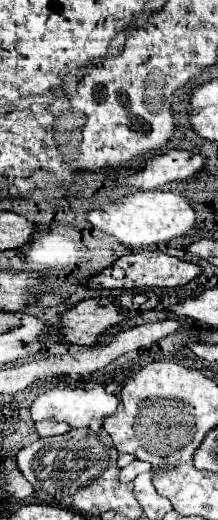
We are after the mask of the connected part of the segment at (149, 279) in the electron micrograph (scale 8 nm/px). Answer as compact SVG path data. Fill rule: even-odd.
M144 250L144 252L136 252L136 254L128 254L128 256L122 256L122 268L124 268L124 278L114 278L112 276L112 268L106 268L104 272L92 276L88 280L88 286L90 288L126 288L126 290L138 290L138 288L178 288L178 286L184 286L188 282L192 282L196 276L202 274L202 268L194 262L188 262L188 260L180 260L176 256L168 256L164 252L150 252L150 250Z

